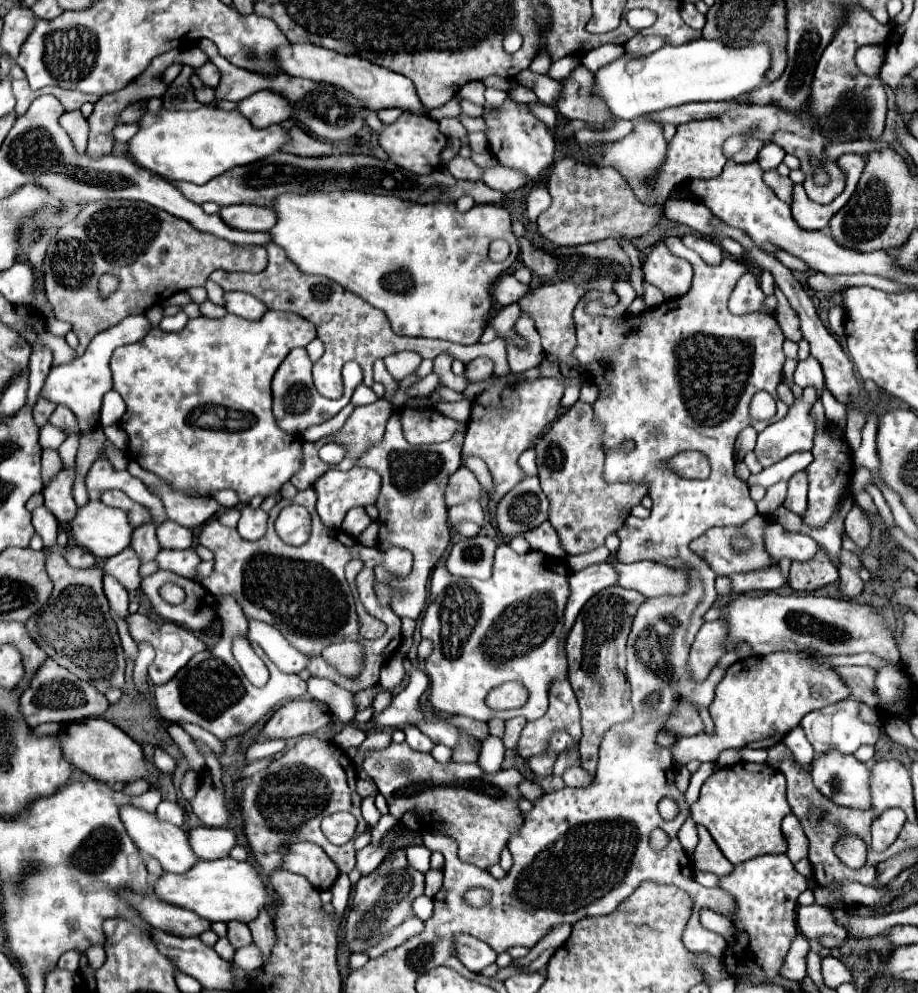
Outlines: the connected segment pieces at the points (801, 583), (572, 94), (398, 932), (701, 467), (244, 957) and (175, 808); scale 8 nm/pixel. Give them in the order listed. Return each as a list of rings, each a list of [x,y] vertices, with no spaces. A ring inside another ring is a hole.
[[[819,551],[815,555],[815,559],[811,559],[807,563],[799,563],[799,561],[791,563],[789,583],[791,583],[791,589],[795,589],[795,591],[813,591],[823,585],[835,583],[837,577],[839,577],[839,573],[827,559],[825,551]]]
[[[579,65],[579,69],[575,69],[575,73],[571,73],[571,77],[561,83],[563,83],[563,93],[555,109],[563,119],[587,121],[593,131],[601,131],[603,125],[613,119],[603,99],[591,95],[591,87],[595,85],[595,75],[587,67]]]
[[[411,917],[411,921],[405,921],[403,925],[399,925],[399,929],[395,929],[395,933],[391,933],[391,937],[387,937],[387,941],[381,941],[379,945],[375,945],[375,949],[367,949],[367,955],[371,959],[381,957],[389,949],[395,949],[395,947],[403,945],[407,939],[419,935],[423,929],[425,929],[425,923],[417,917]]]
[[[685,451],[685,453],[679,453],[675,455],[671,461],[669,461],[671,469],[681,475],[681,477],[691,477],[691,479],[707,479],[709,473],[711,473],[711,467],[709,467],[709,459],[705,453],[699,453],[699,451]]]
[[[252,942],[248,946],[236,950],[234,963],[247,973],[260,968],[263,964],[263,958],[260,949]]]
[[[161,801],[161,805],[157,807],[157,817],[161,821],[167,821],[167,823],[173,823],[177,827],[183,825],[183,811],[177,803],[171,803],[171,801]]]

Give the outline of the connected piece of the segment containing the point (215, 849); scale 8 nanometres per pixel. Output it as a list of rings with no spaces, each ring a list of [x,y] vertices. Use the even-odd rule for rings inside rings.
[[[215,827],[191,829],[189,841],[191,841],[191,847],[199,859],[229,857],[231,849],[237,845],[237,837],[231,829],[215,829]]]

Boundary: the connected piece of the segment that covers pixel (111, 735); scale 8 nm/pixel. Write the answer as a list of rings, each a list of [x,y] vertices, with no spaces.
[[[101,717],[65,725],[65,729],[59,733],[59,739],[61,739],[61,749],[65,757],[73,763],[73,767],[85,771],[93,779],[99,779],[109,785],[117,781],[129,785],[141,779],[149,781],[151,785],[157,783],[159,771],[145,761],[143,747],[137,741],[131,741],[131,737],[127,737],[127,733],[123,733],[119,727]]]

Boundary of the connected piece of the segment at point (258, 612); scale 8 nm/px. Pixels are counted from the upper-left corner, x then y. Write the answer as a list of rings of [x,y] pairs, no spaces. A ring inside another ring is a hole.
[[[307,489],[307,491],[299,491],[297,493],[297,497],[293,499],[293,503],[297,503],[297,505],[303,505],[303,507],[307,507],[309,509],[309,513],[313,515],[313,531],[311,531],[311,537],[309,537],[309,541],[305,543],[305,545],[301,545],[301,547],[293,547],[293,545],[287,545],[287,543],[283,543],[283,541],[279,541],[279,535],[275,533],[275,527],[273,527],[273,523],[275,523],[275,519],[277,519],[277,515],[279,515],[279,511],[285,507],[285,499],[281,499],[273,509],[271,509],[271,513],[269,513],[269,529],[267,529],[267,533],[261,537],[261,539],[257,539],[257,541],[245,541],[245,539],[241,539],[239,537],[239,533],[235,531],[235,529],[229,529],[229,527],[225,527],[225,525],[221,525],[217,519],[211,519],[211,521],[207,521],[205,525],[203,525],[203,529],[201,529],[201,533],[197,535],[197,543],[201,543],[203,547],[207,547],[207,549],[211,549],[213,553],[215,553],[215,569],[213,569],[213,573],[207,577],[207,579],[203,579],[203,585],[213,593],[213,595],[231,595],[241,607],[243,607],[243,613],[245,613],[245,617],[247,619],[257,619],[257,621],[263,621],[263,623],[271,623],[273,627],[277,627],[283,635],[285,635],[285,639],[295,647],[295,649],[299,649],[301,653],[305,653],[307,657],[309,657],[309,663],[307,663],[307,669],[309,669],[309,673],[313,675],[313,677],[323,677],[323,679],[329,679],[329,681],[333,681],[335,685],[339,685],[339,687],[343,687],[343,689],[347,689],[347,691],[351,691],[351,693],[359,693],[359,691],[363,691],[363,689],[367,689],[367,687],[373,687],[373,685],[377,685],[379,683],[379,671],[381,671],[381,665],[383,665],[383,659],[385,659],[385,655],[389,653],[389,651],[397,651],[397,647],[401,645],[401,619],[393,613],[393,609],[389,609],[389,607],[381,607],[379,603],[377,603],[377,599],[375,599],[375,593],[373,593],[373,581],[375,581],[375,571],[373,571],[373,567],[377,564],[384,565],[387,570],[390,570],[393,574],[402,575],[402,577],[406,576],[407,573],[410,573],[413,565],[413,556],[406,549],[400,549],[399,551],[395,551],[395,547],[389,548],[387,551],[381,551],[381,549],[377,549],[377,547],[365,547],[365,545],[361,545],[355,537],[351,537],[351,535],[347,535],[347,533],[343,533],[343,529],[329,529],[329,527],[325,527],[323,523],[321,523],[321,519],[319,519],[319,515],[317,515],[317,511],[315,511],[315,491],[313,489]],[[351,559],[361,559],[363,563],[365,563],[365,569],[363,569],[363,579],[359,579],[359,597],[361,597],[361,603],[365,605],[365,609],[367,609],[367,613],[369,615],[373,615],[373,617],[377,617],[377,619],[381,619],[385,625],[387,625],[387,635],[383,635],[381,639],[375,639],[375,641],[369,641],[369,639],[363,639],[363,645],[365,645],[365,655],[367,655],[367,667],[365,667],[365,671],[363,671],[363,677],[359,677],[359,679],[355,679],[355,681],[349,681],[349,679],[345,679],[345,677],[341,677],[331,665],[327,665],[325,661],[323,661],[323,657],[321,657],[321,651],[327,647],[327,645],[333,645],[333,643],[341,643],[341,641],[359,641],[361,639],[361,635],[359,635],[359,631],[357,631],[357,613],[355,613],[355,601],[353,601],[353,597],[351,597],[351,591],[349,591],[349,585],[347,585],[347,579],[345,579],[345,573],[343,573],[343,567],[347,565],[347,561],[351,561]]]

